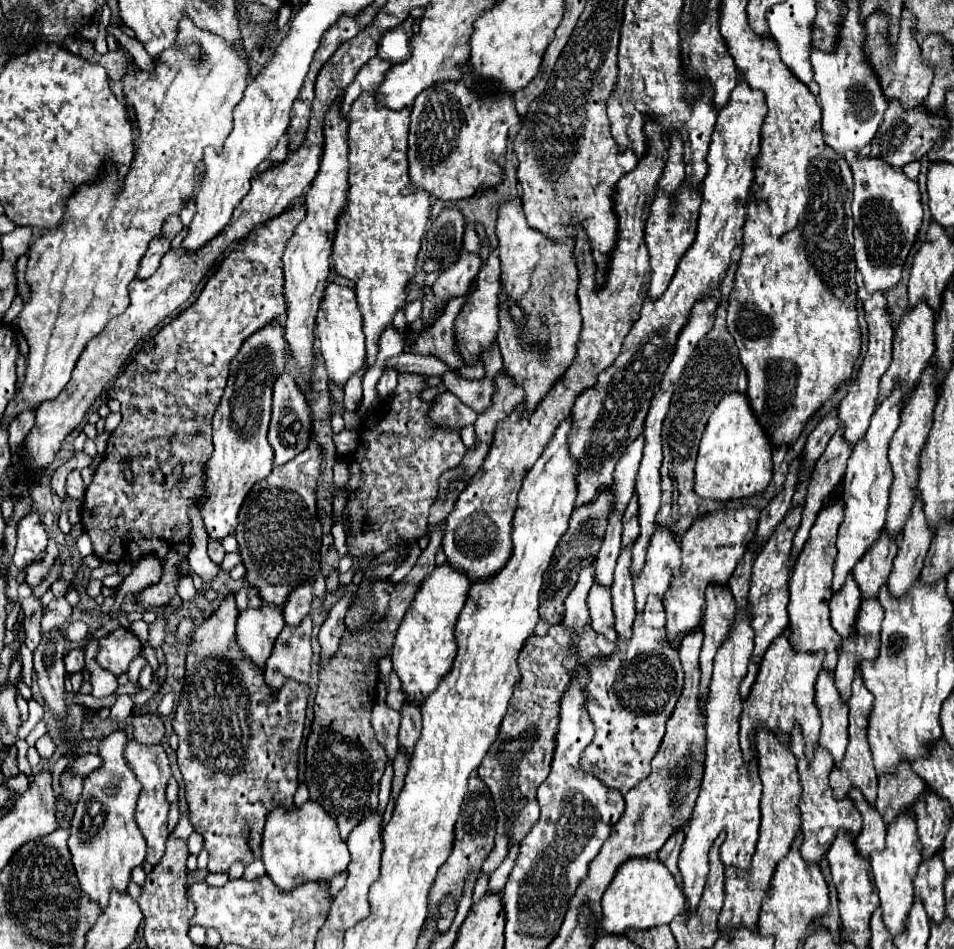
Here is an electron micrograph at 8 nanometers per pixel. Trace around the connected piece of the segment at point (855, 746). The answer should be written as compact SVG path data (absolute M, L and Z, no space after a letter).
M859 669L855 671L855 681L853 681L851 689L853 689L853 693L851 693L851 701L849 701L851 703L849 705L849 745L847 745L843 761L839 765L835 765L829 773L829 785L831 785L835 797L845 797L851 787L859 787L861 793L865 795L865 799L873 805L875 797L877 797L877 773L875 773L871 749L869 749L869 743L867 743L867 717L871 713L873 697L867 691L867 687L863 685Z

